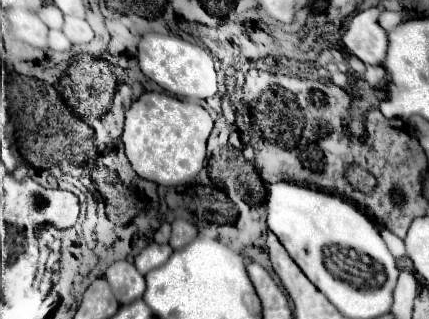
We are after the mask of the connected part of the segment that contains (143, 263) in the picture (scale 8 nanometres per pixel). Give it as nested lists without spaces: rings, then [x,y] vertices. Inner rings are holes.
[[[153,242],[135,256],[135,266],[141,274],[147,274],[149,270],[163,266],[167,262],[167,258],[171,256],[171,252],[173,252],[173,248],[169,244],[155,244]]]

